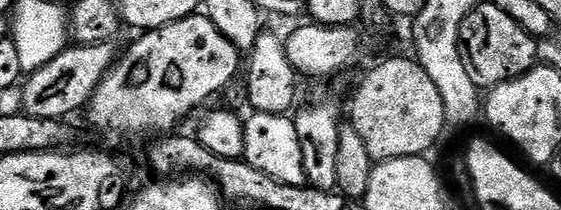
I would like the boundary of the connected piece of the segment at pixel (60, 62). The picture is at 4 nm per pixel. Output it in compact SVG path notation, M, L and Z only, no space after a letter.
M111 42L94 44L93 46L69 45L50 64L31 71L23 83L24 95L20 102L23 113L39 118L67 119L67 114L75 110L83 111L92 100L92 94L98 88L98 84L106 76L106 72L112 67L118 57L117 47Z

